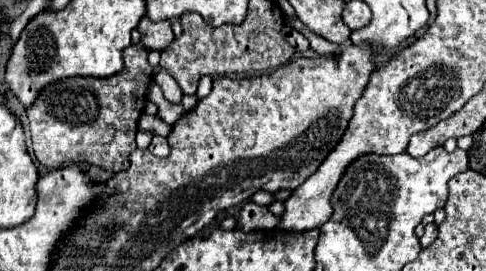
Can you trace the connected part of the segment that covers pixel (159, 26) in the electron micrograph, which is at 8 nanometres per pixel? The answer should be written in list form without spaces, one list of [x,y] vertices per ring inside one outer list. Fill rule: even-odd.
[[[143,16],[141,22],[139,22],[139,26],[137,26],[137,30],[141,32],[141,44],[145,48],[149,48],[149,50],[163,50],[175,38],[169,20],[151,22],[147,16]]]

